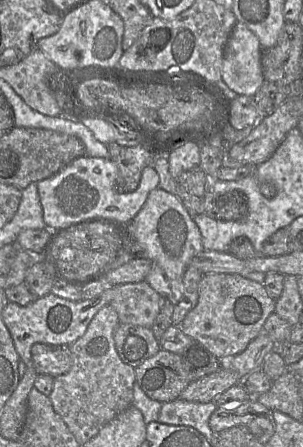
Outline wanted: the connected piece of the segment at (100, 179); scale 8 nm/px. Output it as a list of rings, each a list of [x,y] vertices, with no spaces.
[[[83,155],[55,175],[38,181],[38,195],[46,227],[51,230],[91,216],[106,218],[120,228],[130,222],[146,202],[149,193],[158,188],[159,175],[153,166],[145,167],[139,185],[131,192],[118,191],[117,177],[118,167],[110,158]]]

